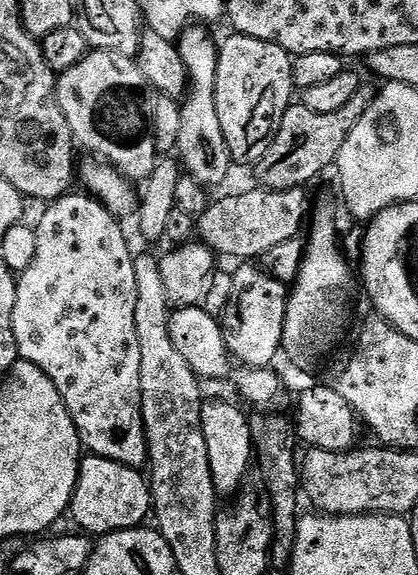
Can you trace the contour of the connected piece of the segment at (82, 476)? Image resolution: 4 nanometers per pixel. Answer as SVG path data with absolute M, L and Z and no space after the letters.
M86 455L79 465L78 484L69 512L82 531L91 536L102 536L117 530L138 529L152 511L150 485L136 467L123 465L105 457Z

